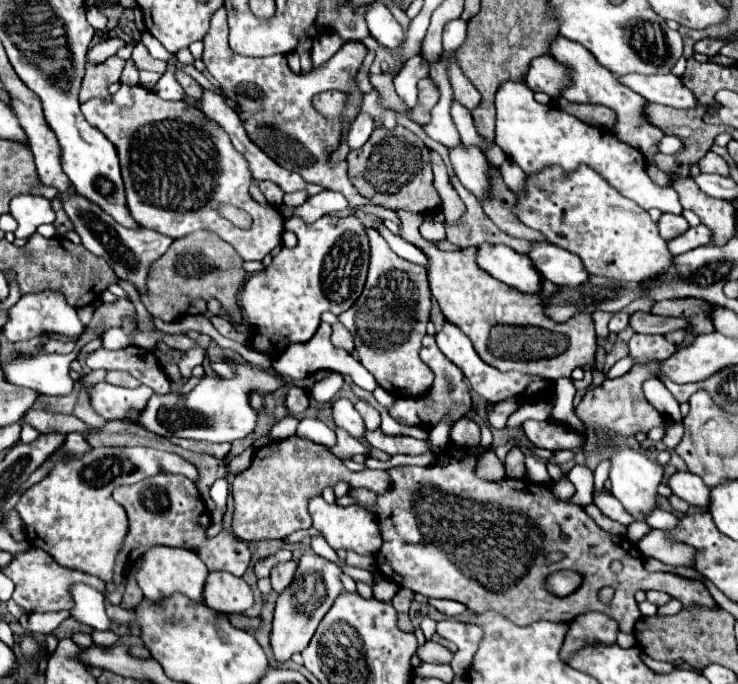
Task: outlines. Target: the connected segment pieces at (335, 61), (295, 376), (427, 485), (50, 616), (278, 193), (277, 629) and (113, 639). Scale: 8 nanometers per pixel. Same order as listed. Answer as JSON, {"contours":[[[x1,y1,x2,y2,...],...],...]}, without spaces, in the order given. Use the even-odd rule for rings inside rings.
{"contours":[[[217,9,211,19,211,29,203,39,203,63,207,71,221,83,223,93,229,97,229,105,241,115,247,135,281,167,299,173,305,181,317,183,321,187,343,193,349,199,349,207,365,205,369,199,361,197,359,191,347,179,347,163,339,163,335,167,329,165,329,153,339,145,341,125,345,121,353,121,357,117,357,105,361,103,361,93,355,87,355,73,361,67,367,47,357,41,347,41,343,47,321,67,311,69,309,73,295,75,285,55,271,57,243,57,231,51,227,43,227,21,225,9],[329,89,339,89,349,93,347,105,339,117,339,121,327,121,321,113,317,113,311,105,313,95]],[[321,323,317,333,309,341,291,343,289,347,285,347,285,351,277,359,273,359,273,369,283,377,291,377,293,381,305,379,305,377,309,377,321,369,329,369,329,371,339,371,339,373,351,377,355,385,359,385,367,391,373,391,377,387,375,377,355,357,351,357,351,353,347,353,347,351,343,351,331,343,331,325,329,323]],[[451,445,447,451,449,467,393,467,389,469,389,477,393,487,377,499,377,523,383,537,383,545,377,553,377,567,387,577,393,579,397,585,407,587,415,593,435,599,453,599,475,615,483,615,487,611,497,611,509,621,517,625,531,625,535,621,557,621,557,623,571,623,575,617,597,611,605,613,607,617,619,623,619,631,631,635,635,623,639,619,639,607,635,601,637,591,663,591,673,599,681,601,685,609,697,605,715,609,717,601,707,591,701,581,681,577,677,573,649,573,641,565,641,553,631,541,623,539,621,535,609,535,603,531,579,505,569,505,565,501,557,501,547,485,529,483,529,479,503,479,501,483,485,483,473,475,475,457,469,449,461,449,459,445],[551,551,563,551,567,557,559,563,549,565,543,563,545,555],[619,559,623,569,613,573,609,563],[561,569,573,569,583,577,577,591,569,597,555,597,547,591,547,577],[601,587,613,587,615,597,611,603,601,603,597,593]],[[61,611,61,613,25,613,19,619,19,625,27,631,27,633,51,633,61,621,65,621,69,617,69,613]],[[259,181,259,189,261,189,261,193,265,195,265,199,273,205,273,207,279,207,281,203,283,203,283,191,281,191,281,187,277,187,275,183,269,183,269,181]],[[307,553,299,559,297,575,285,593,279,595,273,615,273,631,271,631,271,647,277,661,287,661,295,651,303,651,321,619,333,607,333,601,345,591,341,583,343,569,337,563,331,563,315,553]],[[93,629,91,631,91,637,93,637,93,643,99,645,99,647,109,647,109,645,115,645,117,643,117,635,113,631,97,631]]]}

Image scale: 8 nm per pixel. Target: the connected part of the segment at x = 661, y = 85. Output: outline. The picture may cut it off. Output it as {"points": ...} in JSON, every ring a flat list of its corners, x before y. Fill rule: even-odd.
{"points":[[623,75,619,81,651,103,669,105,675,109,699,107,697,97,683,85,677,75]]}

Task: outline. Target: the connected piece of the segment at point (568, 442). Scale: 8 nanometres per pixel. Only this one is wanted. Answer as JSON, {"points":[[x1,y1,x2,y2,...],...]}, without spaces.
{"points":[[529,419,523,423,523,431,525,431,527,439,541,449,575,451,575,449,585,447,585,439,579,433,571,433,563,425,557,425,557,423,539,423,539,421]]}

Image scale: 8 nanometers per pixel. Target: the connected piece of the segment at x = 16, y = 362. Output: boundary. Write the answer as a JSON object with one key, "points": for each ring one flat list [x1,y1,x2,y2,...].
{"points":[[75,353,35,357,11,355,5,363,5,377,13,385,29,387,41,395,65,397,73,391,73,379,69,377,69,365,73,359]]}

